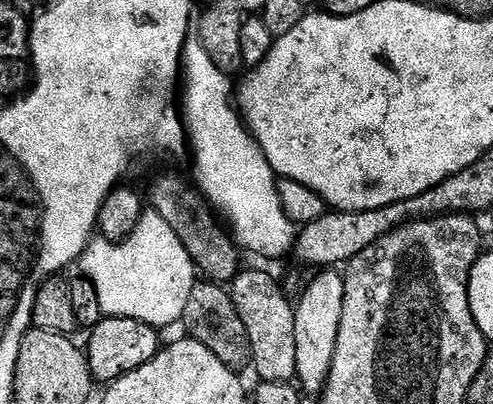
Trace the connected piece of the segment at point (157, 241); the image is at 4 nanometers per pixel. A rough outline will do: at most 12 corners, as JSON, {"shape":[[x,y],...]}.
{"shape":[[145,209],[124,242],[78,263],[109,318],[157,328],[186,312],[198,271]]}

